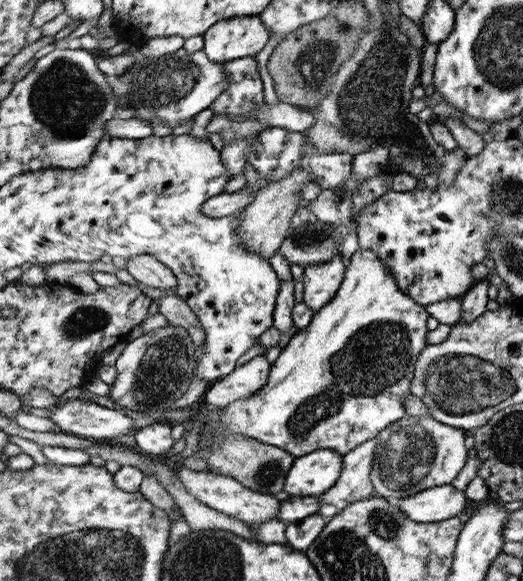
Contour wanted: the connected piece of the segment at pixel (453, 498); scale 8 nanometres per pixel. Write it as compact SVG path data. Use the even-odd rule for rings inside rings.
M443 485L394 502L411 520L430 523L458 517L467 506L467 496L453 485Z

